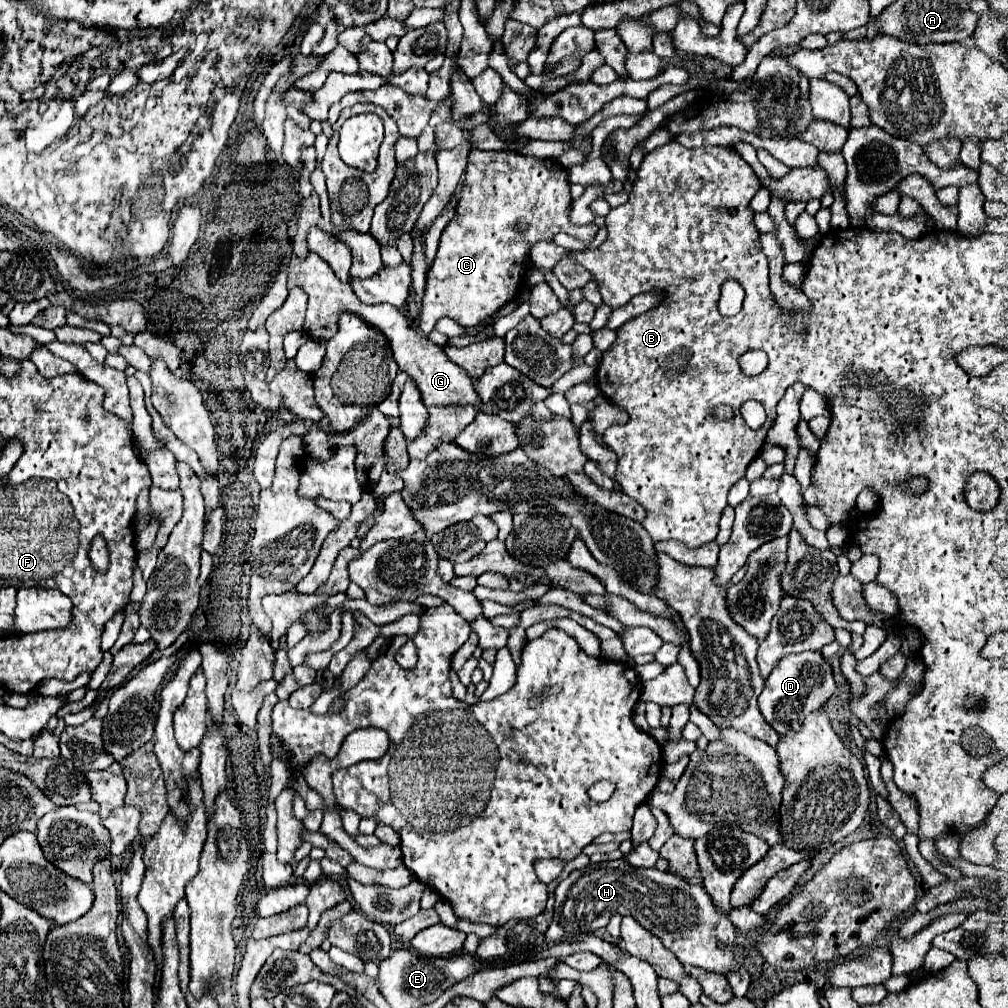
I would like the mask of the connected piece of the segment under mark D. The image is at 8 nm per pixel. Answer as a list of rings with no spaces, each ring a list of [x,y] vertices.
[[[804,651],[798,655],[782,657],[778,661],[770,677],[766,679],[766,687],[758,697],[758,705],[768,725],[776,733],[786,735],[788,731],[800,731],[806,715],[824,707],[824,703],[832,697],[832,693],[834,693],[834,679],[826,659],[816,651]]]

